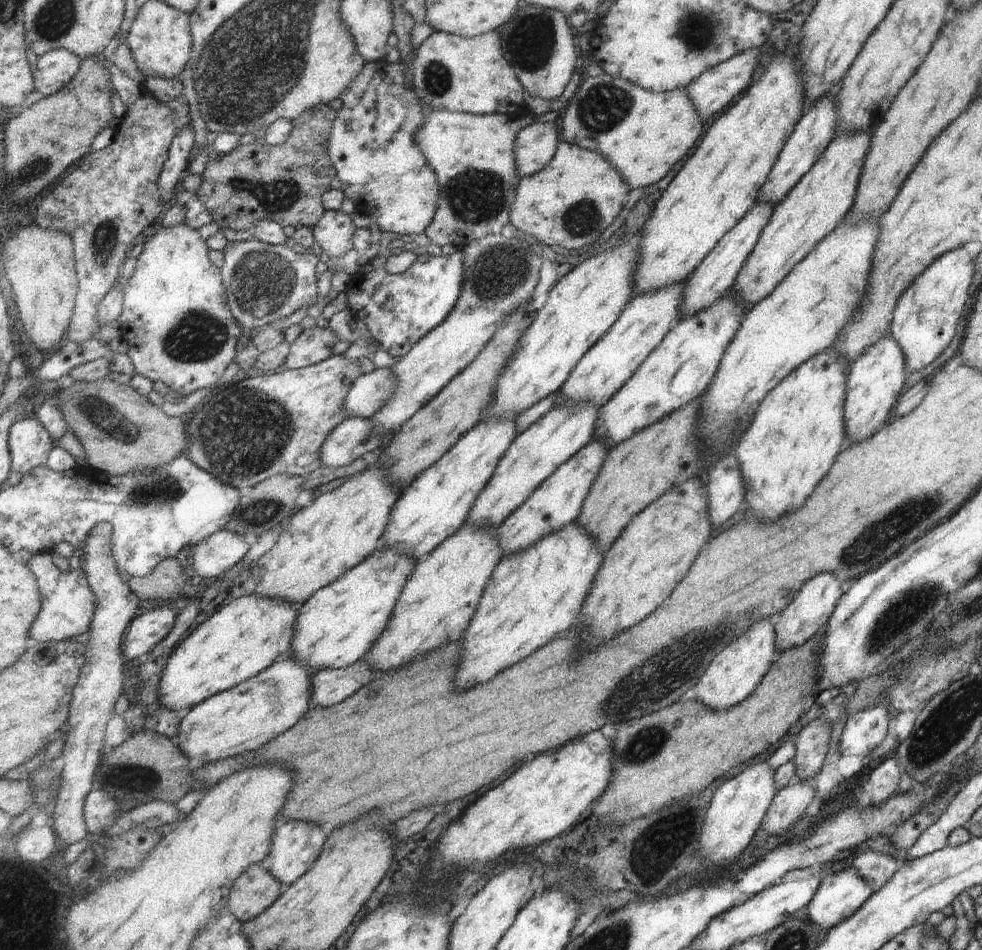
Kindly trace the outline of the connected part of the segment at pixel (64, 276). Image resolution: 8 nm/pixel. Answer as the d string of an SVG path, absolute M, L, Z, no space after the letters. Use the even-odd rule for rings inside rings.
M29 226L23 228L11 242L7 242L3 254L4 272L14 294L19 310L19 326L36 350L45 356L66 341L68 328L72 323L73 313L76 307L79 280L76 269L76 252L73 248L73 240L67 234L59 234L53 230L43 230L41 226Z

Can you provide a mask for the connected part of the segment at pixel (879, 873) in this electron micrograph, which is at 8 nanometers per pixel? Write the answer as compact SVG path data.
M865 849L862 854L853 859L851 867L857 876L863 878L873 888L873 892L871 892L873 894L883 884L887 884L887 880L899 870L902 863L879 851L871 852L869 849Z

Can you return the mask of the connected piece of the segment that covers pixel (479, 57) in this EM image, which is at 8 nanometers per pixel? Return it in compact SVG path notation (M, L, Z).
M500 30L481 34L481 36L476 36L475 38L462 37L453 33L446 33L445 31L435 31L417 50L415 50L415 53L416 58L411 64L411 85L421 102L429 104L429 106L433 106L433 108L437 108L437 110L463 111L464 113L467 112L480 115L497 113L509 114L509 112L515 112L519 106L523 106L525 96L528 95L524 85L521 84L520 78L517 76L516 70L509 64L508 59L504 56Z

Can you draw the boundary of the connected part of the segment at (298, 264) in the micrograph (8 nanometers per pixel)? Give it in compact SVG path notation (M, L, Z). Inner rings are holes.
M250 238L229 241L223 250L225 264L221 268L225 288L228 289L229 308L248 334L263 329L281 318L291 316L303 306L317 302L317 264L319 256L301 249L272 245Z

